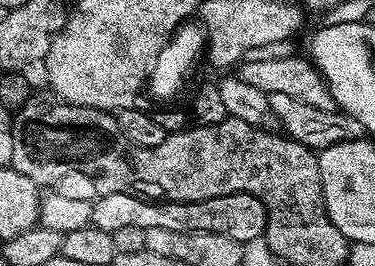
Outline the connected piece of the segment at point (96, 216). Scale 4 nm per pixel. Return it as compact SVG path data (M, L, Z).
M103 193L93 200L89 224L95 225L100 231L116 232L119 227L160 227L167 231L212 231L212 235L228 235L228 239L240 242L259 240L266 232L266 212L264 203L247 193L220 195L203 201L151 201L136 195L123 193Z

